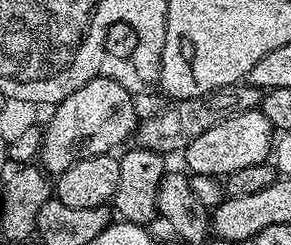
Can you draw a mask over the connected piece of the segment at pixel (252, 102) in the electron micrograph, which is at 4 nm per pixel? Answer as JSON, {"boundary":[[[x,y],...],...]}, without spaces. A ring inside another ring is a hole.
{"boundary":[[[248,82],[239,84],[228,84],[218,88],[215,92],[210,92],[208,96],[196,96],[194,100],[178,100],[170,103],[170,108],[165,108],[162,112],[157,112],[154,116],[149,116],[140,121],[135,129],[135,144],[138,148],[155,150],[162,154],[169,152],[184,153],[185,147],[203,130],[211,130],[220,120],[231,118],[240,112],[254,111],[261,103],[263,95],[259,89]]]}

